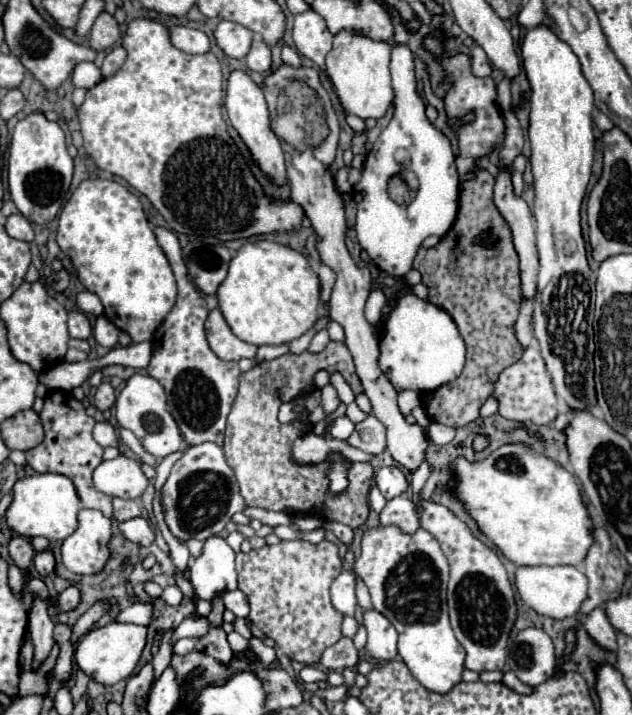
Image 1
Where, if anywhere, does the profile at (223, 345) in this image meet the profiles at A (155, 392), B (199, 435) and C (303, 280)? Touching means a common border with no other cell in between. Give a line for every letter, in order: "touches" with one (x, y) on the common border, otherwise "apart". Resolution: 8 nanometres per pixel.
A: apart
B: touches (209, 344)
C: touches (231, 329)

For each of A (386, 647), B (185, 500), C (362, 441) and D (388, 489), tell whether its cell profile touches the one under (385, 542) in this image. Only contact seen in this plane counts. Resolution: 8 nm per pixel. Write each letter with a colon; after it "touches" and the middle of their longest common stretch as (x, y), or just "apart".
A: touches (393, 627)
B: apart
C: apart
D: apart

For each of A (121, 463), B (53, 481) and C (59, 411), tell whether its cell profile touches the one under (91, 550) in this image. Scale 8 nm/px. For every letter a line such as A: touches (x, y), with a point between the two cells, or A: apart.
A: apart
B: touches (75, 528)
C: touches (99, 511)

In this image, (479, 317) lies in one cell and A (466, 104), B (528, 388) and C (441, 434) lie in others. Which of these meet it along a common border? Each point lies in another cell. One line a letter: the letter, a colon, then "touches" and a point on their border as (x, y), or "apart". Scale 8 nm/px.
A: touches (470, 175)
B: touches (504, 369)
C: touches (444, 424)

